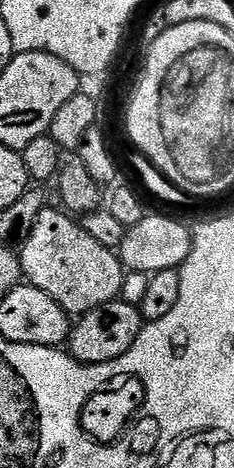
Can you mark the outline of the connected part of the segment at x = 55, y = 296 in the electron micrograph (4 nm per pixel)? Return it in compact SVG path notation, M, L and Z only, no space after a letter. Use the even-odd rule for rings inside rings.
M42 210L40 220L36 220L36 228L32 228L32 236L22 243L22 272L29 285L40 288L40 292L48 292L48 296L52 296L52 300L56 300L67 314L81 316L115 301L121 295L124 267L115 251L104 248L104 244L88 236L81 221L58 210Z

